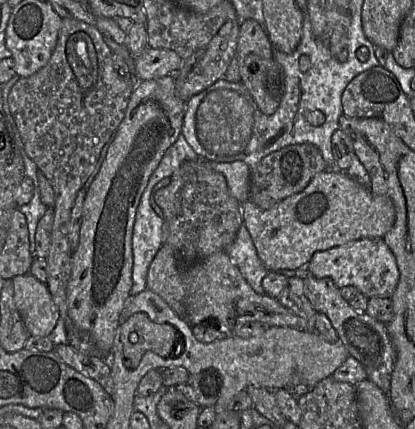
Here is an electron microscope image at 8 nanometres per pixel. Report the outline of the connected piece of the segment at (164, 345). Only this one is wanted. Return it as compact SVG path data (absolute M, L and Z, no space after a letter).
M135 313L122 320L118 335L128 368L136 368L147 351L169 357L178 346L176 328L167 323L154 323L145 313Z

